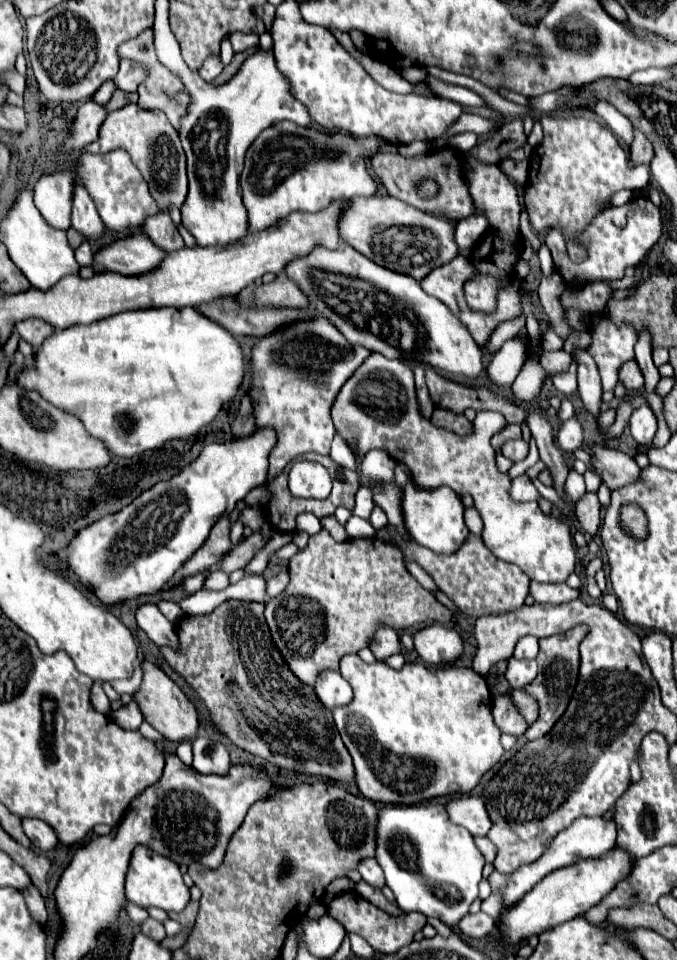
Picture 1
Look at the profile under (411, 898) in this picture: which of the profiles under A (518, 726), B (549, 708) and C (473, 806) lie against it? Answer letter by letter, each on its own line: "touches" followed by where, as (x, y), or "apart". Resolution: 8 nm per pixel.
A: apart
B: apart
C: touches (456, 823)

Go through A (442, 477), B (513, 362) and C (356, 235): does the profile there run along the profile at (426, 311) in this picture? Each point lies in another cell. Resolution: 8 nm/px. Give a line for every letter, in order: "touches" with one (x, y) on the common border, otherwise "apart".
A: touches (389, 357)
B: touches (503, 344)
C: touches (378, 263)

